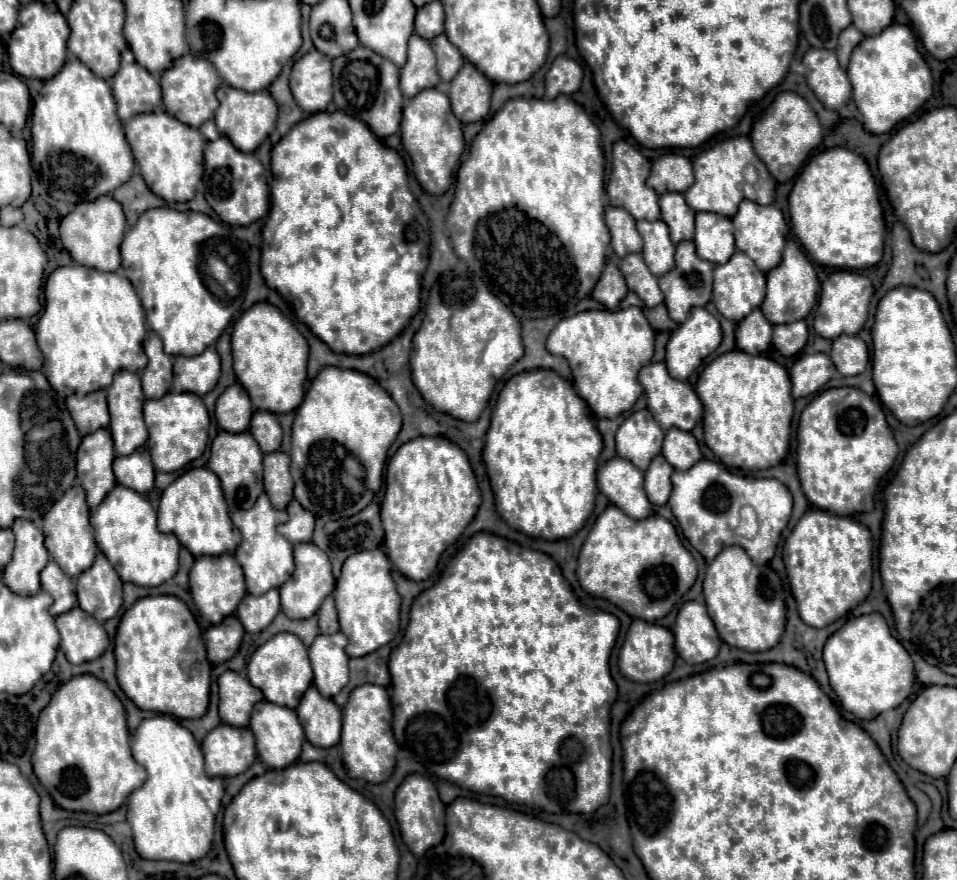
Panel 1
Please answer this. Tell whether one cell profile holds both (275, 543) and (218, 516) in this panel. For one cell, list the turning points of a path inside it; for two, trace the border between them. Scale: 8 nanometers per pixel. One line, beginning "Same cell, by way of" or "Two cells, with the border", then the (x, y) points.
Two cells, with the border (229, 512), (231, 520), (234, 522), (234, 525), (240, 530), (241, 533), (241, 541), (240, 544), (236, 547), (234, 554)

